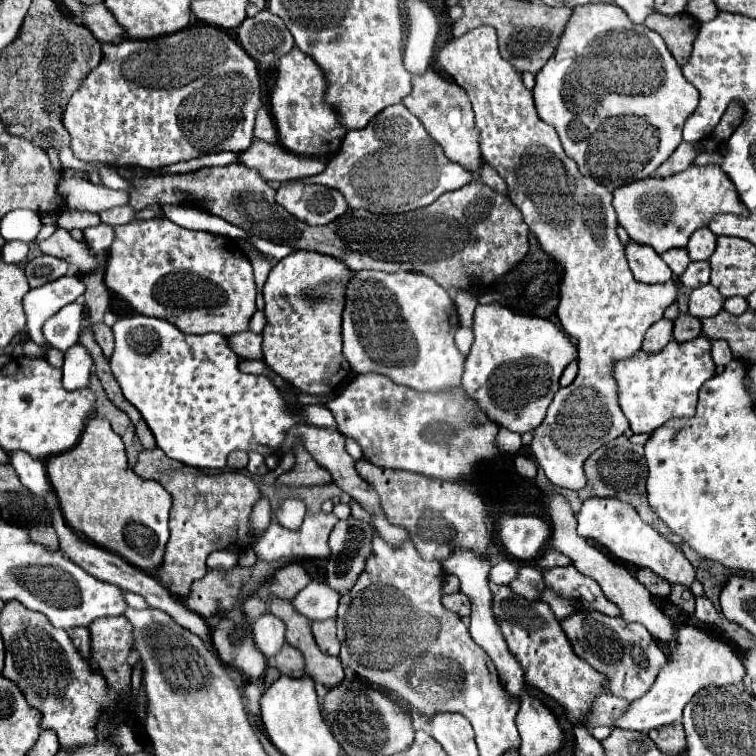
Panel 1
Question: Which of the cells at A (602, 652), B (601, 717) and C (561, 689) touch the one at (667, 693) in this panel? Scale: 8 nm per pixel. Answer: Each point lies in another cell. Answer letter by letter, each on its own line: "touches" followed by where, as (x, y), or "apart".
A: touches (655, 678)
B: touches (622, 713)
C: apart

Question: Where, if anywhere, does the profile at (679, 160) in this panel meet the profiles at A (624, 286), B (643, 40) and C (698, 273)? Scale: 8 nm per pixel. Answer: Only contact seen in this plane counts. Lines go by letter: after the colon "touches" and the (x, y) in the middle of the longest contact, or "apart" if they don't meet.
A: apart
B: touches (667, 158)
C: apart

